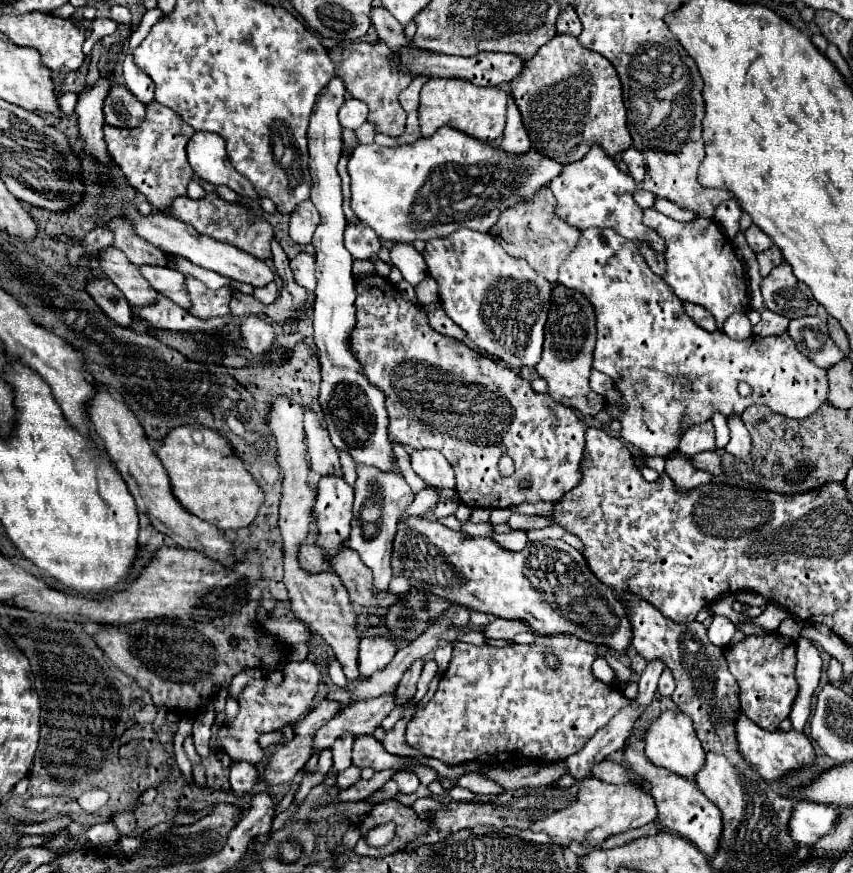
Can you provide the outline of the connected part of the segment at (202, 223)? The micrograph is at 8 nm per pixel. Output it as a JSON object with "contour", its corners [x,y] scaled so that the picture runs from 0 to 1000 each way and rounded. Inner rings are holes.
{"contour":[[[243,222],[236,229],[208,227],[208,231],[203,231],[203,247],[210,250],[212,254],[224,257],[236,268],[245,268],[247,273],[254,273],[259,277],[275,279],[278,284],[292,289],[299,296],[306,296],[306,298],[318,296],[318,275],[320,275],[320,261],[318,261],[318,257],[311,254],[311,252],[292,254],[290,241],[285,236],[280,236],[280,234],[266,234],[254,222]]]}

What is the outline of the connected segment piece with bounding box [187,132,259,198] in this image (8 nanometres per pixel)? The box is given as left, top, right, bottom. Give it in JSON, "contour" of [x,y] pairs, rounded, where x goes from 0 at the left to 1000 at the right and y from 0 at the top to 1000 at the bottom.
{"contour":[[[229,151],[219,165],[219,181],[233,204],[250,213],[266,213],[280,225],[304,227],[299,215],[266,186],[264,163],[247,151]]]}

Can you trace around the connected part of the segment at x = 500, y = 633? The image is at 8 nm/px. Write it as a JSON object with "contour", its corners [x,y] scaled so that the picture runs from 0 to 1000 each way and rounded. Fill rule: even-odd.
{"contour":[[[583,708],[580,712],[564,717],[564,722],[566,722],[569,731],[592,731],[592,733],[597,733],[597,731],[606,729],[608,724],[618,724],[620,719],[613,712],[597,712],[597,710]]]}

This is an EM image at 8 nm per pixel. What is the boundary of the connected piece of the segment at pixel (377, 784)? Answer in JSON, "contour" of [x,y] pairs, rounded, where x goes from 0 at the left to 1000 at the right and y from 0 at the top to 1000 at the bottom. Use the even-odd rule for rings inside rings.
{"contour":[[[449,882],[449,884],[440,884],[435,893],[421,893],[416,896],[411,903],[407,905],[400,905],[397,907],[397,916],[404,916],[404,919],[419,919],[419,916],[428,916],[433,912],[437,912],[440,907],[444,907],[451,896],[456,896],[461,891],[465,882]]]}

